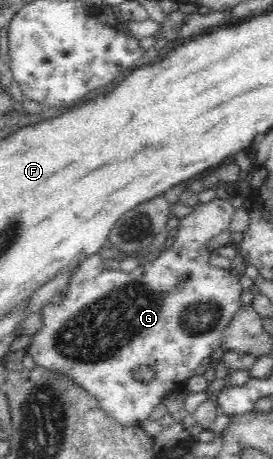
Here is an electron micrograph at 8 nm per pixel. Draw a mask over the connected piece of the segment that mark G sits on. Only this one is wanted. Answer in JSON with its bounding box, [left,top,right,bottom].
[25,198,242,427]

